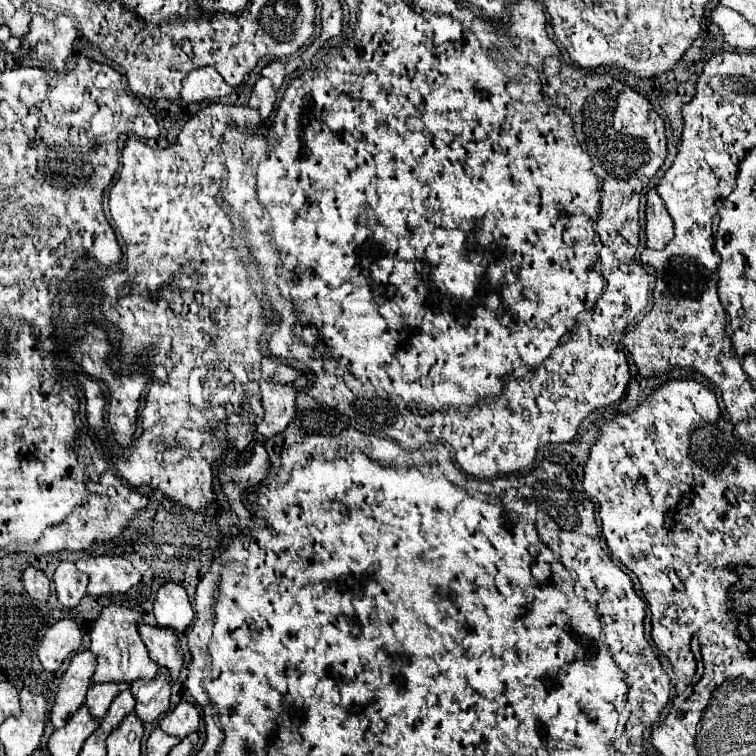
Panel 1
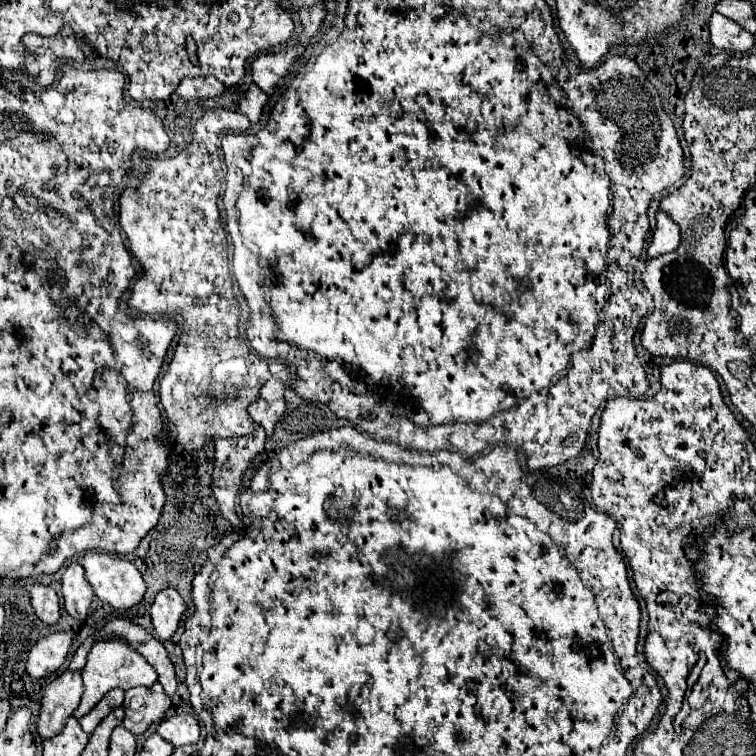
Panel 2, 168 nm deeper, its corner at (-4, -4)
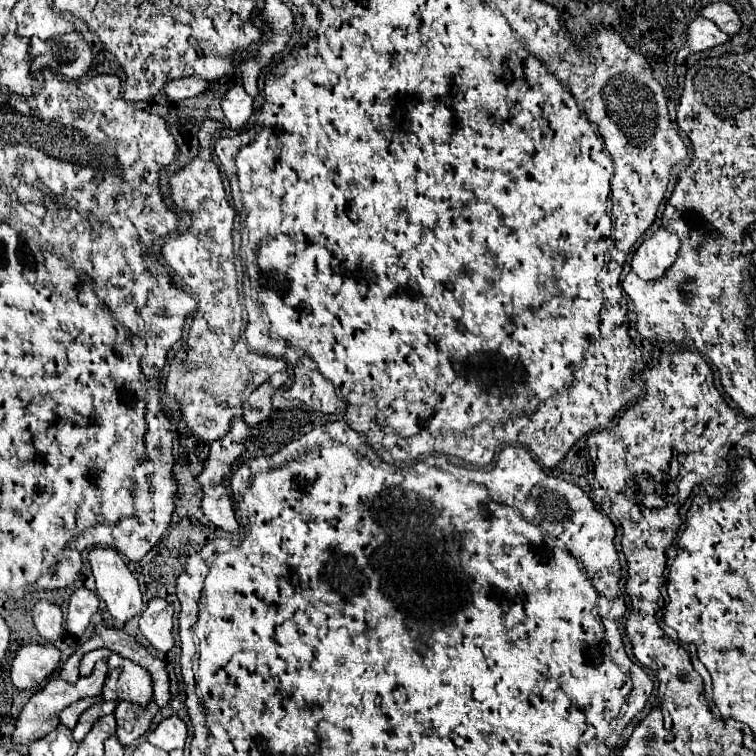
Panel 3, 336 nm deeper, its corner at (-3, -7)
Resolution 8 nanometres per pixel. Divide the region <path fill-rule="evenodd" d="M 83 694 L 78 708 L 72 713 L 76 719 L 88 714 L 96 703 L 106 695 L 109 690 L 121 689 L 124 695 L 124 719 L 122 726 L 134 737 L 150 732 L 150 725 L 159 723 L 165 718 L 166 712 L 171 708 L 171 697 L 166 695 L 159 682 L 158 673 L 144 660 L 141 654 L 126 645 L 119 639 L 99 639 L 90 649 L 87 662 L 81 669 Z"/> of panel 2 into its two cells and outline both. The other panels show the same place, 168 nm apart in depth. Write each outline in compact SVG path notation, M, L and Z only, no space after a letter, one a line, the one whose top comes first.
M99 639L90 649L87 662L81 669L83 694L78 708L72 713L76 719L88 714L96 703L106 695L109 690L129 690L137 686L152 686L159 681L158 673L144 660L141 654L126 645L126 642L119 639Z
M159 681L152 686L129 688L125 690L121 725L134 737L140 736L150 732L151 724L162 721L172 706L171 697L166 695Z

